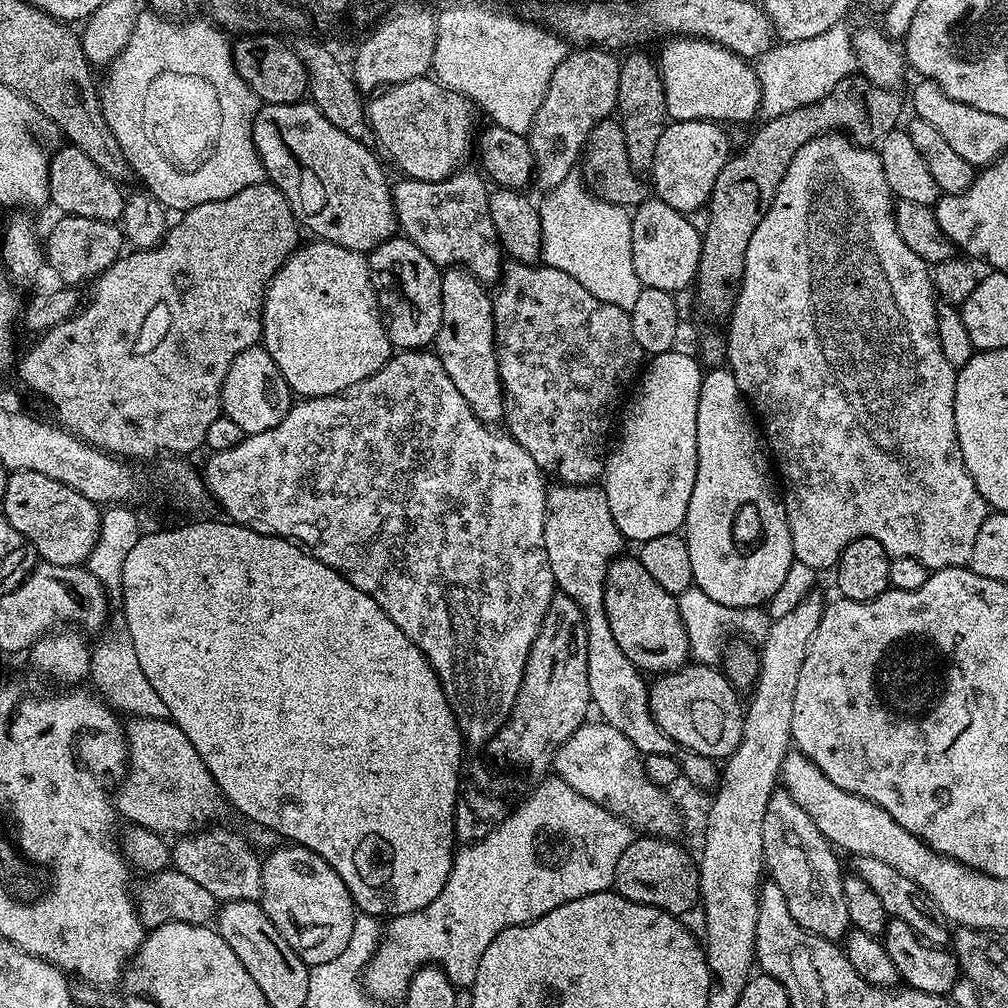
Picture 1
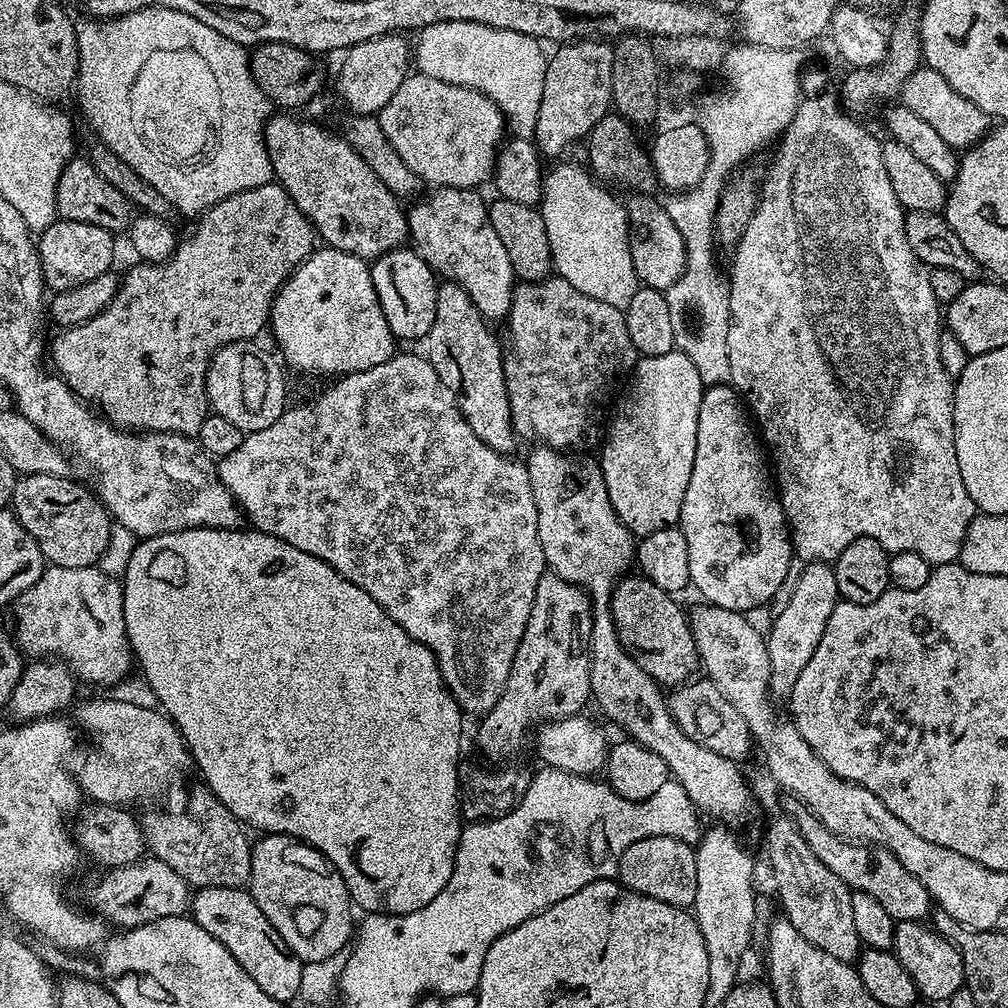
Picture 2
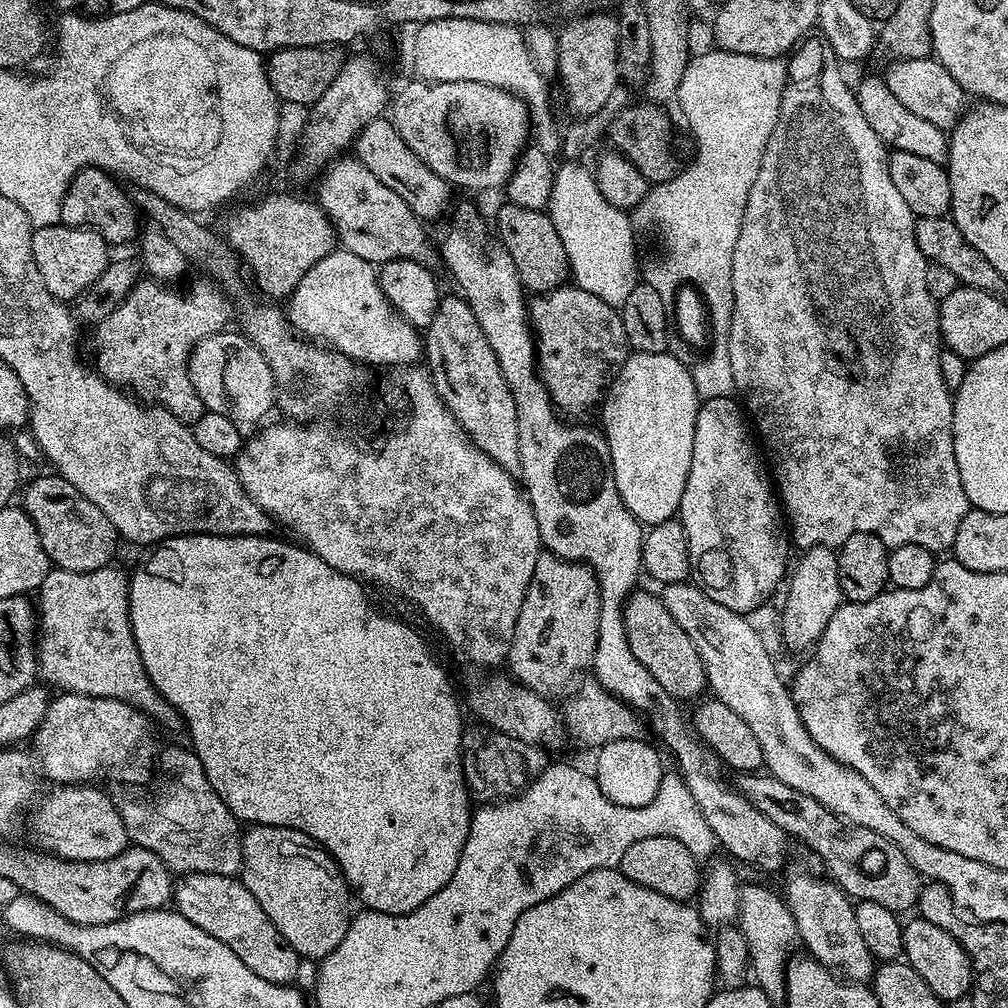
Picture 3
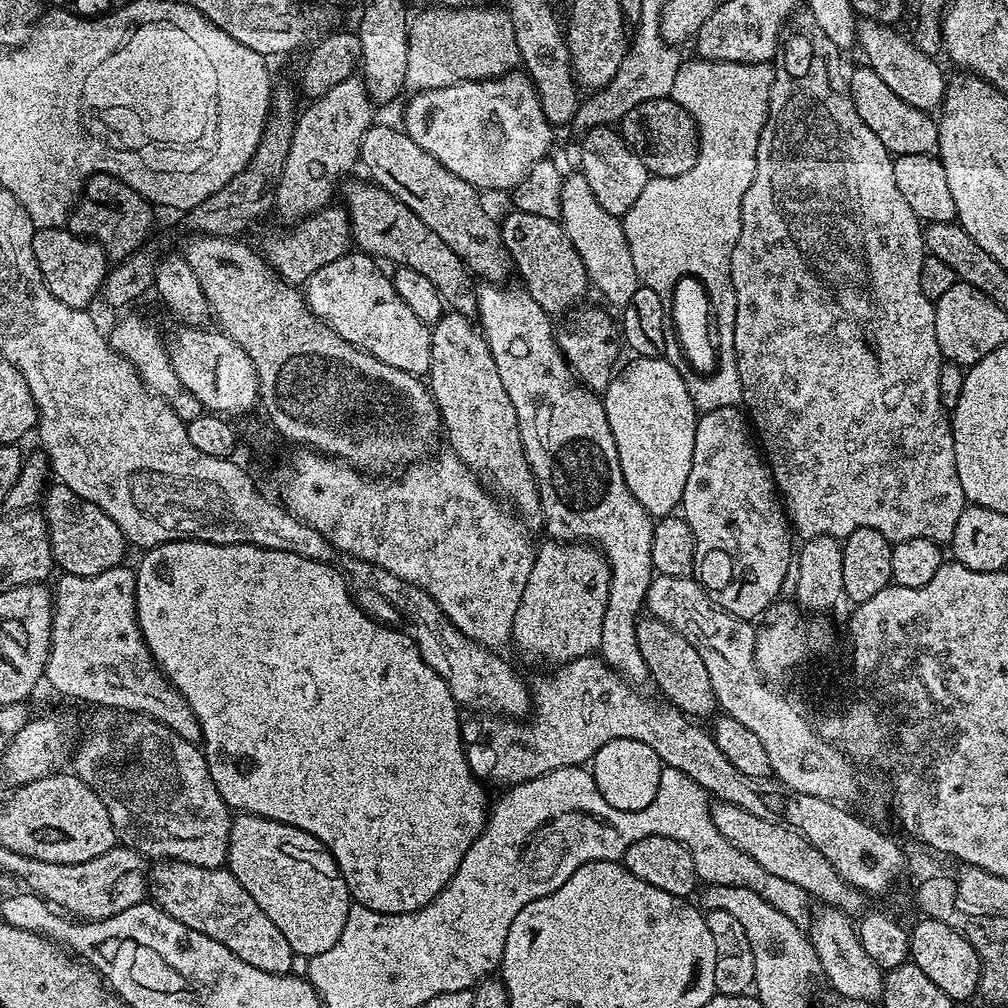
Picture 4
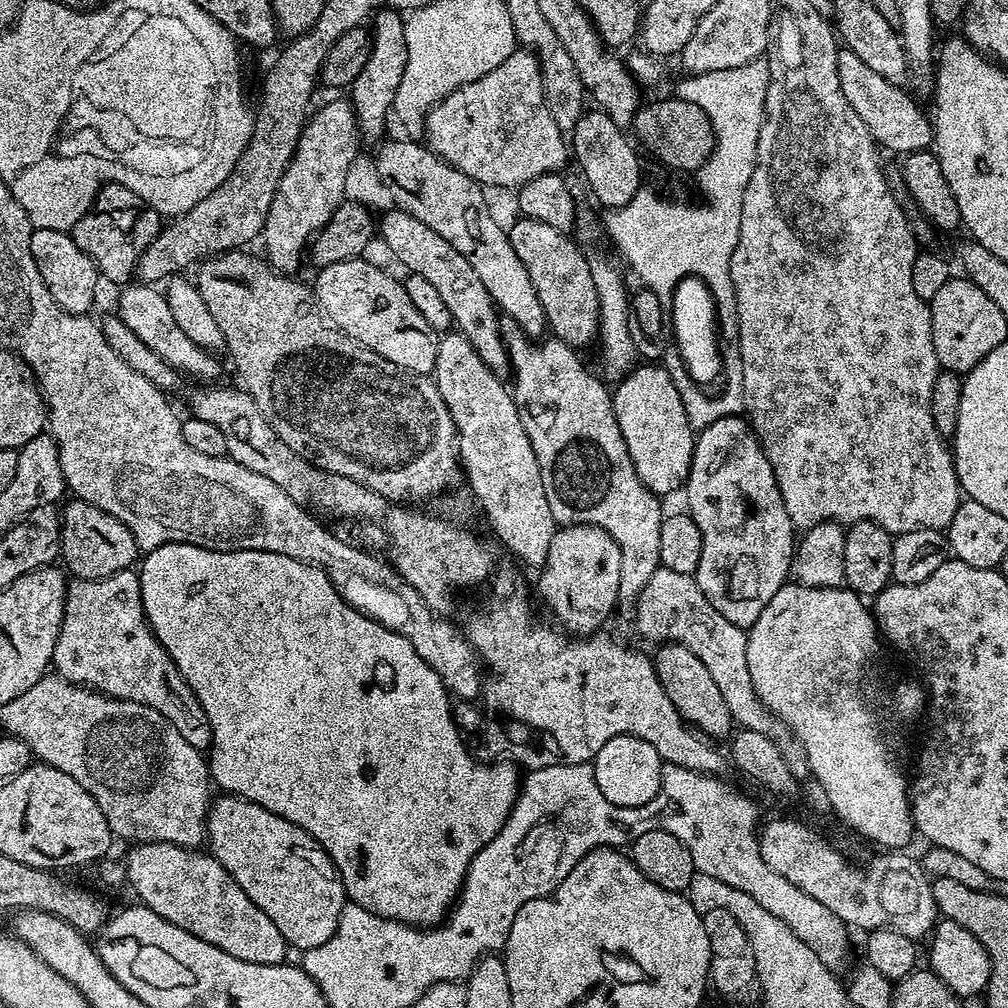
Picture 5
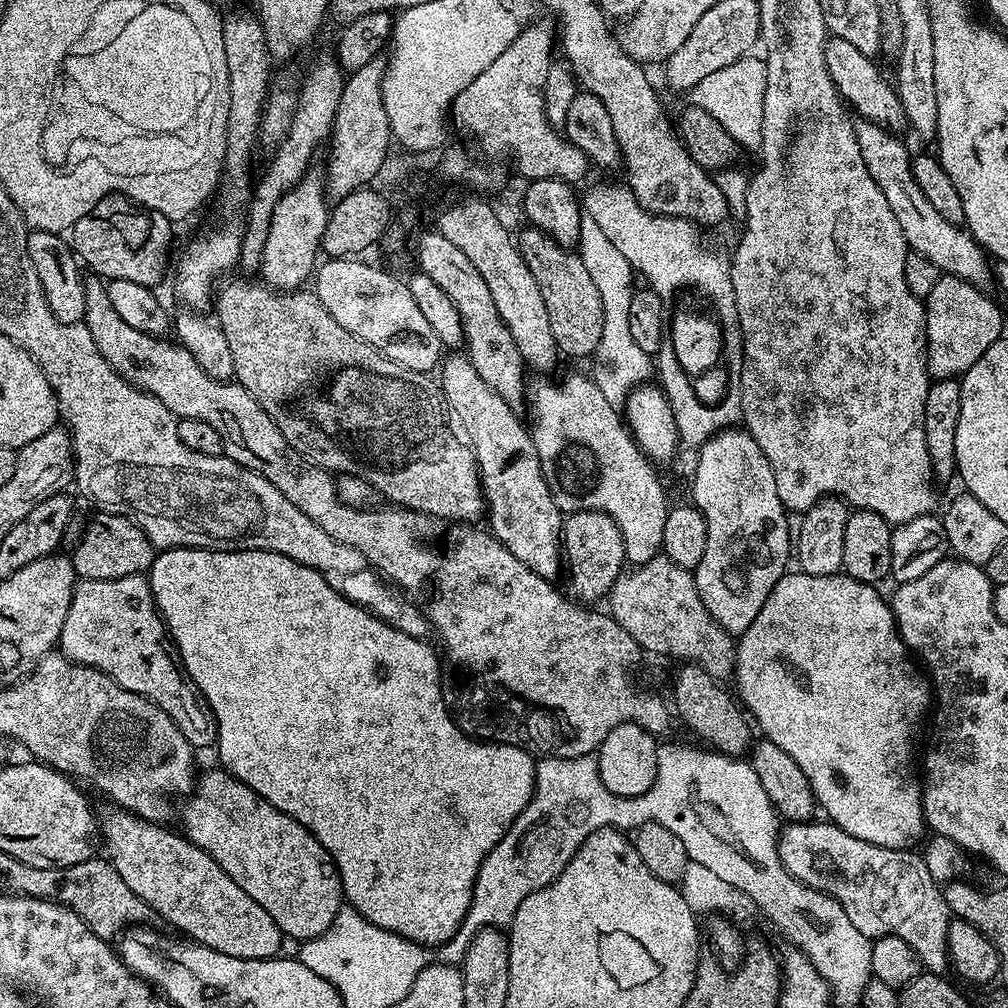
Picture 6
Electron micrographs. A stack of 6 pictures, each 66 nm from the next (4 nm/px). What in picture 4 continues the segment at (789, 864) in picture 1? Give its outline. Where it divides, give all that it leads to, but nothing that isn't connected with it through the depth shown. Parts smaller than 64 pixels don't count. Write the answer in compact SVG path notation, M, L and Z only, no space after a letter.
M820 906L817 909L817 912L815 909L810 916L810 939L818 954L823 979L826 978L832 983L837 997L861 1000L869 1006L875 1005L875 1000L877 1003L884 994L885 971L878 966L878 962L873 962L867 956L866 950L862 950L860 933L853 917L837 908Z

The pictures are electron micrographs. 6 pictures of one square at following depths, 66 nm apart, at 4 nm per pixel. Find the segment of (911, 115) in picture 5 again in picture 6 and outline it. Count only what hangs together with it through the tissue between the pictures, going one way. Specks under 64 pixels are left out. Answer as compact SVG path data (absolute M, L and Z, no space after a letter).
M832 36L826 50L826 70L830 70L830 78L834 82L837 92L844 102L851 108L857 108L859 114L865 120L871 120L873 124L880 124L889 132L899 133L906 124L904 106L896 93L893 81L888 80L880 73L877 61L871 56L862 54L846 38Z

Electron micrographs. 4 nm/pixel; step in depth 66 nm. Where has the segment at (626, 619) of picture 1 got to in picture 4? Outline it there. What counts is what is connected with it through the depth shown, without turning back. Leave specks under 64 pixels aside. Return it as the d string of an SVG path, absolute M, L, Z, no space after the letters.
M651 614L637 620L636 633L638 634L638 650L642 650L642 662L646 662L651 683L656 683L657 690L661 692L659 695L671 707L677 708L679 712L685 713L689 717L700 718L696 716L708 715L711 717L717 711L718 705L714 686L710 686L710 674L706 671L706 662L702 662L702 654L698 654L698 650L694 650L694 646L690 642L686 642L686 638L682 638L682 634L678 634L678 630L674 630L666 622L654 618Z

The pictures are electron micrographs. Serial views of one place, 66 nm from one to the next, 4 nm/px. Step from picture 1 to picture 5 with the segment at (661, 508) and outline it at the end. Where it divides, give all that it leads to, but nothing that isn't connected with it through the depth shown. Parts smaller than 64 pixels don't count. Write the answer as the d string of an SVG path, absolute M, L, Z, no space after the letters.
M641 363L615 385L612 405L618 418L618 430L622 430L638 478L661 498L667 498L679 488L681 491L692 465L694 430L686 418L686 406L682 406L682 398L678 398L674 378L670 378L659 363Z

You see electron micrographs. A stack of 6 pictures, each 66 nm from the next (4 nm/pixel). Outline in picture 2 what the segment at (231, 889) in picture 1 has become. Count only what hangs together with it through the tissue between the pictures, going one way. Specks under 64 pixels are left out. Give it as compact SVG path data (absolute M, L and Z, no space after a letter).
M207 786L199 787L193 790L188 800L185 816L171 816L168 812L148 812L142 816L147 851L166 862L166 866L170 866L170 870L177 872L193 889L210 886L244 888L252 879L249 833Z

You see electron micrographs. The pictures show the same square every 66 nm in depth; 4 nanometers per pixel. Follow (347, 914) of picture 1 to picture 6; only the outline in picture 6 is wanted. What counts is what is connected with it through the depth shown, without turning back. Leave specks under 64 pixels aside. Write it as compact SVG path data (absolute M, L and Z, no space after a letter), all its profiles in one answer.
M215 771L205 776L203 773L199 777L198 787L183 801L184 809L178 812L178 820L180 816L184 823L183 835L194 846L206 850L206 854L210 854L210 858L214 858L214 862L218 862L218 866L222 866L222 870L226 870L226 874L230 874L230 878L234 878L234 882L238 882L238 886L242 886L242 890L246 890L246 894L250 894L250 898L254 898L254 902L258 902L270 918L274 918L285 937L293 936L296 942L318 938L318 934L325 932L330 922L334 922L334 914L338 914L344 900L340 873L336 871L328 851L312 837L311 832L290 818L290 814L270 806L266 798L250 790L250 786L229 772Z

